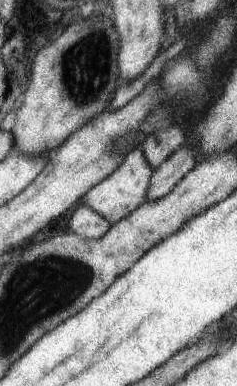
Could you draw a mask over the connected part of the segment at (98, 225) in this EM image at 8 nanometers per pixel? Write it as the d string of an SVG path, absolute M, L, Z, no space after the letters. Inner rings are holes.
M80 203L79 207L74 211L74 215L70 217L69 231L80 235L83 239L100 239L104 237L112 224L108 219L104 219L100 213L93 211L88 205Z

